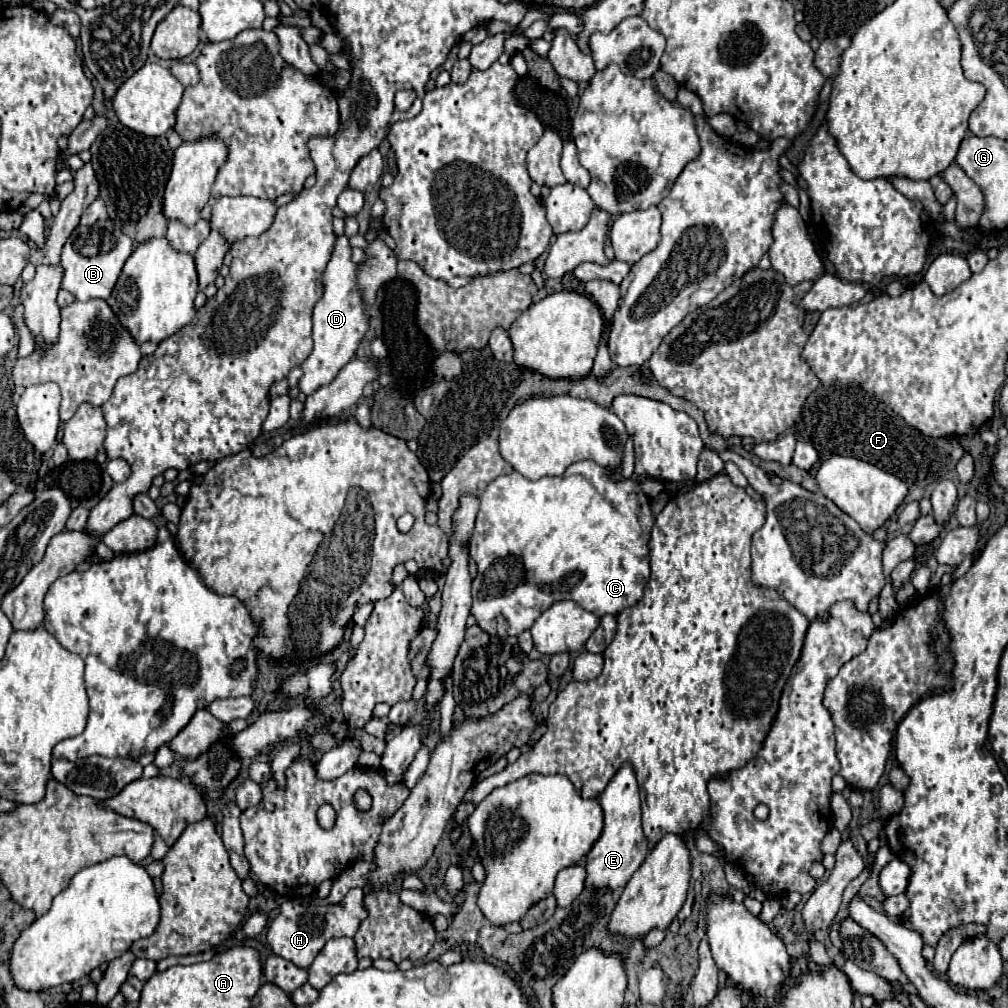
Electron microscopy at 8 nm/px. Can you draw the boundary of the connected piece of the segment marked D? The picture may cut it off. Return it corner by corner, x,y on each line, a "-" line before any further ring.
333,219
333,231
337,235
335,249
331,253
331,259
323,273
323,295
315,305
313,311
313,341
315,347
311,355
301,365
303,377
299,379
299,391
305,395
311,395
321,385
335,379
335,375
351,361
351,357
357,353
359,341
369,331
369,317
363,307
363,297
357,285
357,273
359,267
353,263
351,253
353,247
349,243
349,237
345,235
345,219

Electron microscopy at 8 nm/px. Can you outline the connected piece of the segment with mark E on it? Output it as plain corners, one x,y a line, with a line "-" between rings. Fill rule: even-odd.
623,763
605,791
599,795
599,803
603,807
605,815
605,827
593,849
587,853
587,879
585,887
625,887
631,875
639,869
639,865
645,861
647,853
651,851
651,845
643,833
641,827
641,797
639,797
639,785
635,779
635,771
629,763

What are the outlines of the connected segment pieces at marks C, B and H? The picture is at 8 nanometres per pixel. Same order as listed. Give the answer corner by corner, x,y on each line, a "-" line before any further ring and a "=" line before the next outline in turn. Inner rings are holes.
591,459
585,461
577,461
573,465
567,467
567,471
563,473
563,477
543,477
539,481
529,481
523,475
519,475
517,471
509,473
509,475
501,475
497,479
493,479
485,491
481,493
481,509
475,521
475,531
473,531
473,541
471,541
471,559
477,563
477,577
473,579
473,607
471,613
477,619
477,625
481,629
485,629
489,635
495,637
509,637
509,635
519,635
521,631
529,629
533,625
533,621
555,601
563,601
563,599
571,599
577,605
581,605
583,609
603,617
603,615
617,615
621,609
633,607
641,597
643,597
643,589
649,581
649,537
651,537
651,529
655,525
655,515
651,511
651,500
643,493
639,481
633,479
623,479
621,477
621,469
611,471
609,467
601,467
=
109,219
97,221
95,225
89,225
89,227
79,225
67,239
61,253
61,265
65,269
61,287
73,293
75,299
79,301
89,301
95,297
109,299
117,283
117,277
121,275
123,263
131,253
133,253
133,239
125,237
125,233
121,233
121,229
113,225
113,221
=
357,887
351,889
341,903
335,903
335,905
319,903
315,907
303,907
297,901
283,901
279,909
281,909
279,917
275,917
275,921
269,925
267,943
273,955
279,955
291,961
299,969
307,969
329,939
345,937
345,933
355,933
359,929
361,919
365,919
367,915
363,907
363,889
357,889

